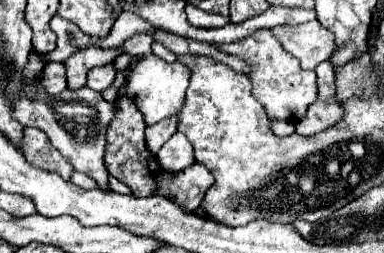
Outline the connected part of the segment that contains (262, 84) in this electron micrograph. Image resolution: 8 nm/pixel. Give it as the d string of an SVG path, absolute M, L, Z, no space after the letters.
M256 31L256 35L250 35L248 39L242 39L240 43L226 43L224 47L218 47L224 53L238 55L246 59L252 65L250 79L254 83L254 95L264 105L266 115L270 121L300 121L306 115L306 109L316 101L318 89L316 89L316 73L304 71L300 67L300 61L288 55L278 39L272 35L272 31Z

